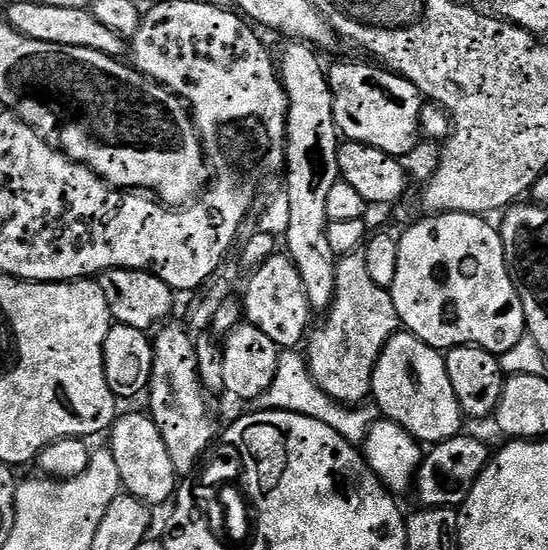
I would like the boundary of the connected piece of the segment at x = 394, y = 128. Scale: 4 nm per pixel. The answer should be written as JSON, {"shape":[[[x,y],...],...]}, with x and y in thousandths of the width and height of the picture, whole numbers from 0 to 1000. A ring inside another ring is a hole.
{"shape":[[[675,116],[600,118],[613,229],[631,255],[686,265],[686,273],[701,273],[710,284],[741,287],[766,256],[765,215],[774,176],[752,149],[726,133]]]}

